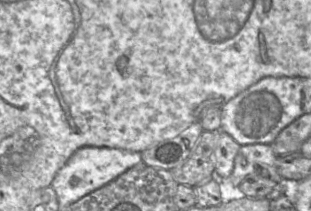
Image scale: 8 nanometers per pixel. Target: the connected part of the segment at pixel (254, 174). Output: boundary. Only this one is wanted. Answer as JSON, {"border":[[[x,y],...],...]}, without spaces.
{"border":[[[270,144],[242,145],[235,157],[229,181],[238,187],[248,178],[265,178],[280,185],[280,192],[285,182],[278,172],[277,160],[278,156]]]}

